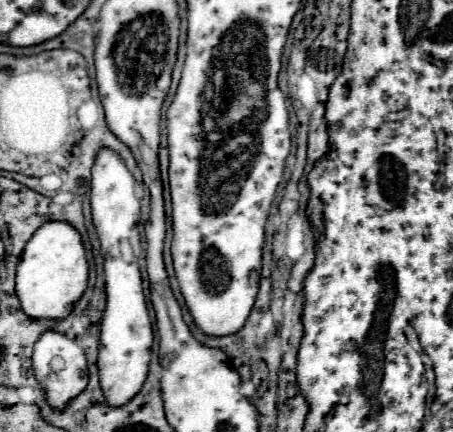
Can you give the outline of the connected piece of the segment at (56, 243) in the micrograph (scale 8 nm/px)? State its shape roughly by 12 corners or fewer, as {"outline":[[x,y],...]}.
{"outline":[[44,222],[16,294],[30,318],[66,318],[88,286],[80,232]]}

